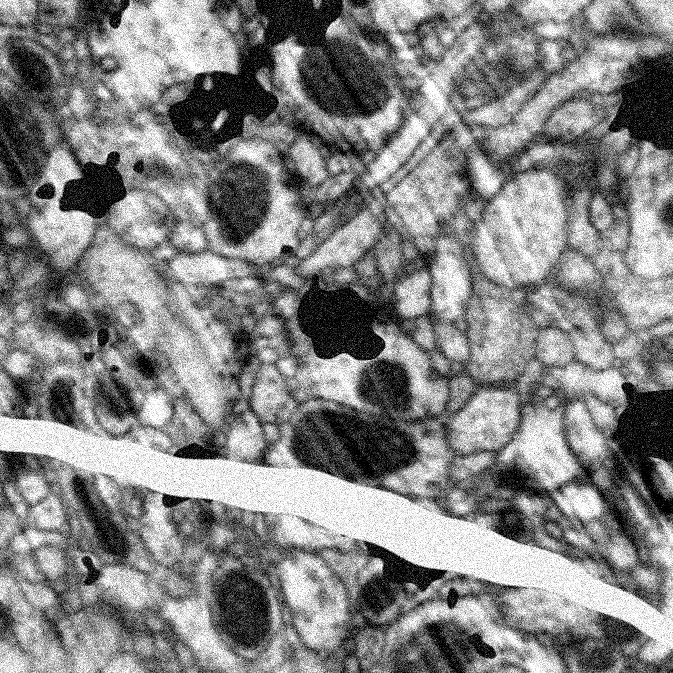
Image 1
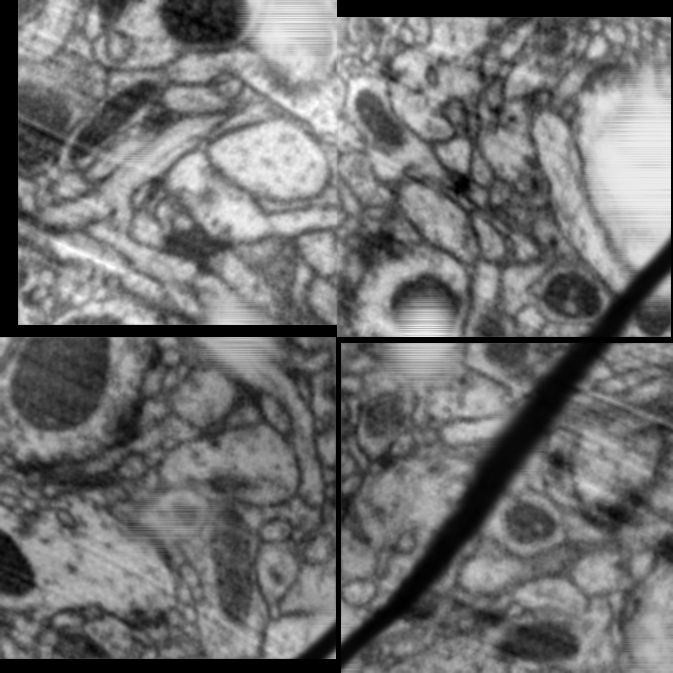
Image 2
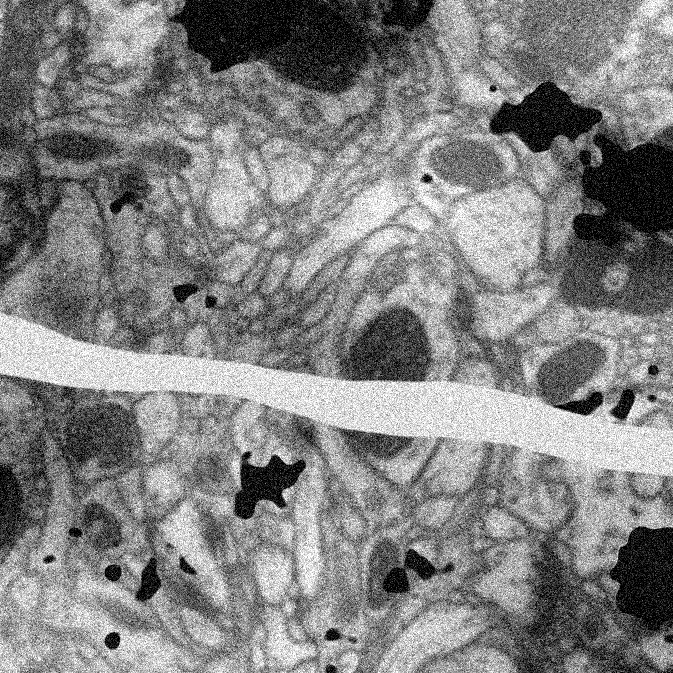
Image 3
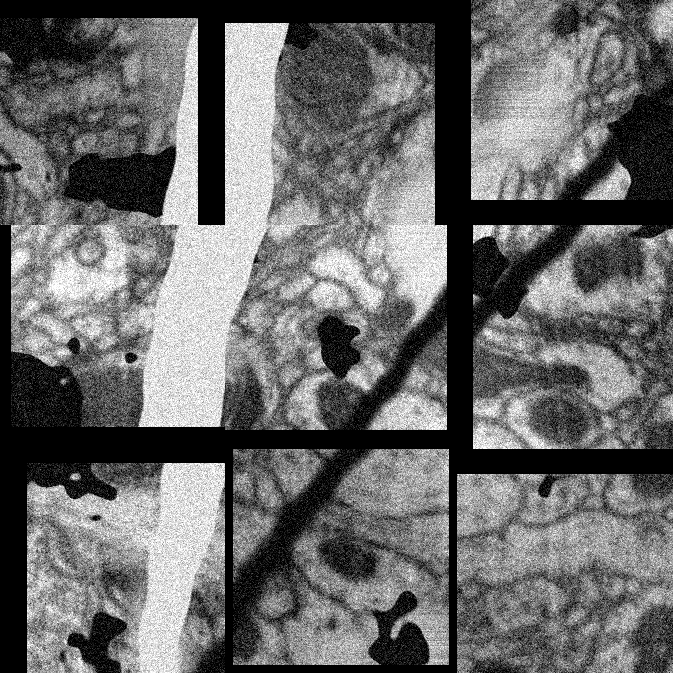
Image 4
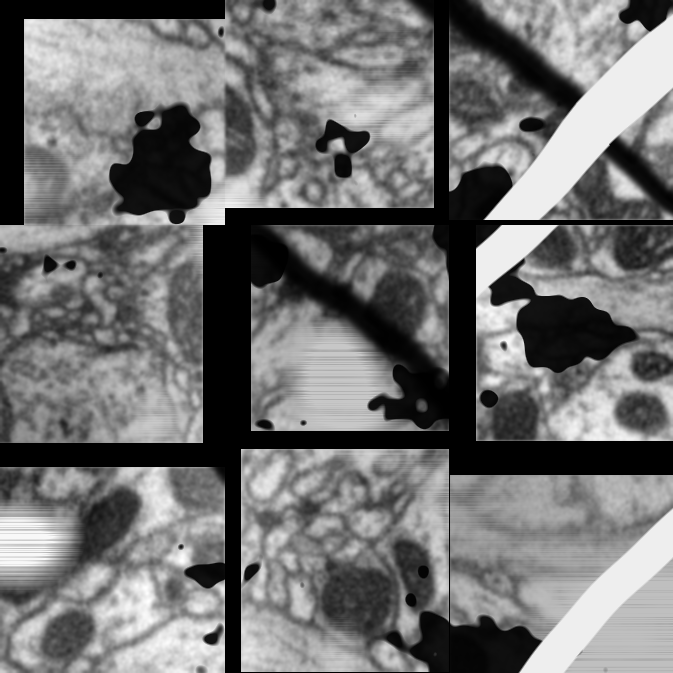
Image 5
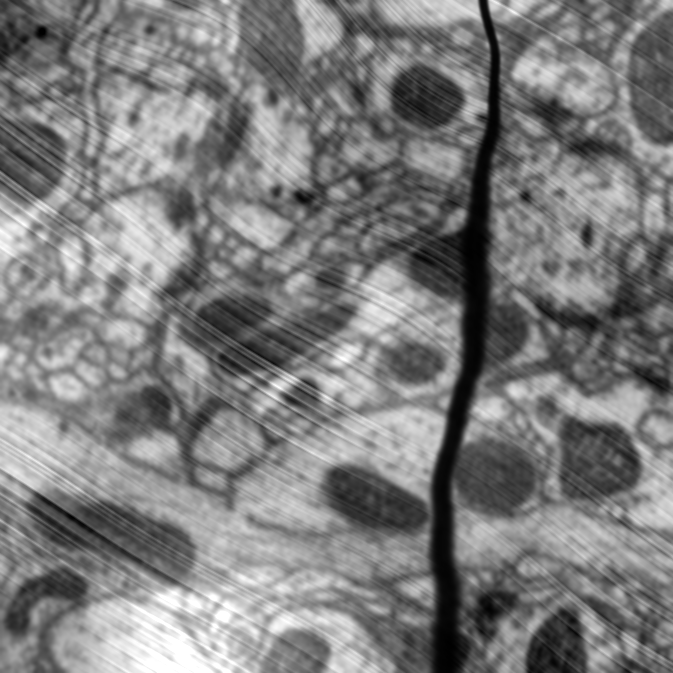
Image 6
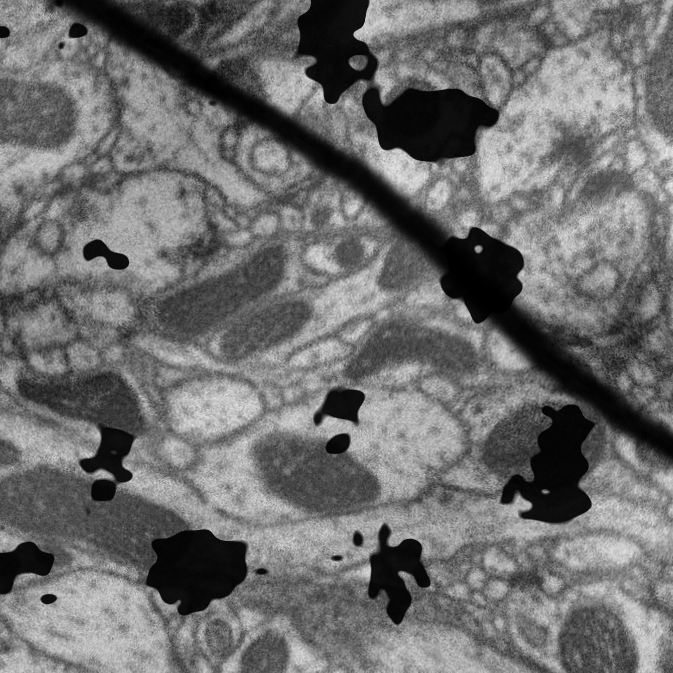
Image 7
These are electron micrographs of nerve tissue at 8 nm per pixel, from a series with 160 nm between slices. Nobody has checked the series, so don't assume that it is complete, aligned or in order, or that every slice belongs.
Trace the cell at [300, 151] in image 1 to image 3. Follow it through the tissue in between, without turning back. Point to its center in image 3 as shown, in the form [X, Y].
[293, 176]

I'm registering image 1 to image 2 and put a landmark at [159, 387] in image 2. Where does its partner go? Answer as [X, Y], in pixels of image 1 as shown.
[325, 147]

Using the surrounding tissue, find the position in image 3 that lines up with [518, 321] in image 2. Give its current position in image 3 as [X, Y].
[367, 526]

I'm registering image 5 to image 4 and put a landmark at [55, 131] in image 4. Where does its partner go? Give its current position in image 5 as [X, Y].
[299, 40]

